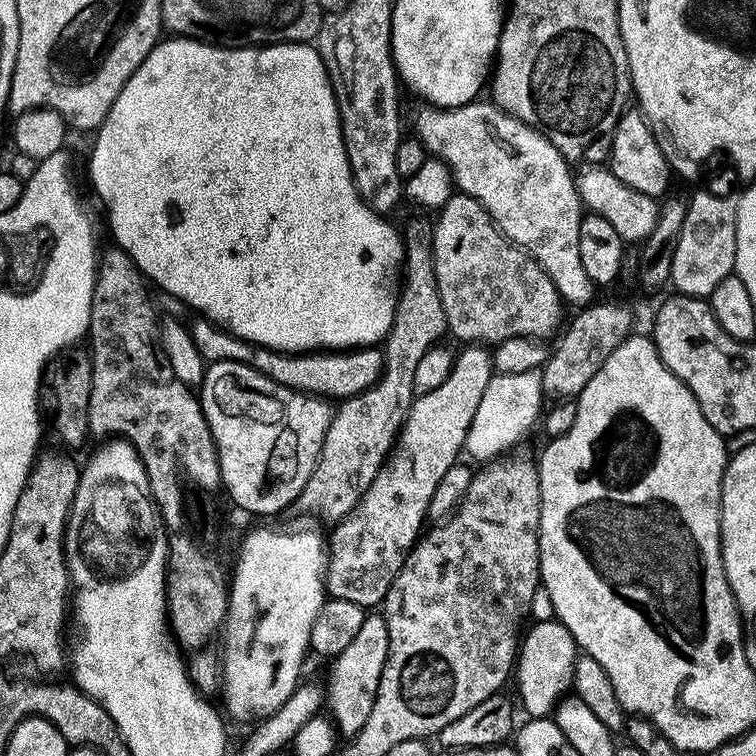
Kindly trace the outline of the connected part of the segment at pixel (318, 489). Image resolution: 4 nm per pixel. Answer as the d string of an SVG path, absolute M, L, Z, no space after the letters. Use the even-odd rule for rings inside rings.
M414 218L402 230L404 241L404 277L403 288L399 293L395 320L391 330L384 339L382 351L384 353L384 373L380 380L370 390L358 396L352 396L346 401L341 401L333 411L330 426L327 427L326 437L323 438L322 450L315 470L307 479L306 486L299 492L288 509L289 515L316 516L327 526L334 526L341 522L345 516L352 512L360 497L369 488L371 482L383 468L393 446L395 445L399 429L403 427L408 416L414 395L416 370L419 368L424 356L432 344L443 334L447 333L445 308L442 306L440 295L437 292L436 271L433 268L433 230L430 220Z

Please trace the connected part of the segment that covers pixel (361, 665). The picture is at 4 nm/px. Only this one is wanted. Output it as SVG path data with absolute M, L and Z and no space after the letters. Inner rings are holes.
M368 614L365 615L362 630L358 630L354 642L350 642L350 646L346 646L346 650L342 650L342 654L331 661L332 669L329 670L328 682L326 681L326 708L335 727L343 735L345 732L345 737L355 736L362 730L362 726L366 726L366 718L370 718L387 657L388 631L384 617L380 614Z

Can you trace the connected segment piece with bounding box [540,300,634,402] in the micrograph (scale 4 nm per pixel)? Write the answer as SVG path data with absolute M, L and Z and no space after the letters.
M608 300L605 304L594 302L589 306L579 309L580 312L572 321L567 321L563 329L564 337L557 342L556 348L551 349L548 361L540 372L542 386L549 397L554 397L557 401L564 402L569 398L579 397L581 390L602 370L602 362L614 354L614 350L623 340L627 340L633 335L632 312L624 304L619 304L616 300Z

